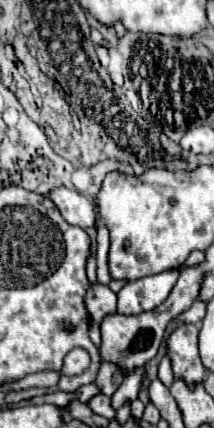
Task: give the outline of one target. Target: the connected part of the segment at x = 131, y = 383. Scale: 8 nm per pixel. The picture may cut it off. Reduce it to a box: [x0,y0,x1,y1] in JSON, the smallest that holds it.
[112,368,144,408]

